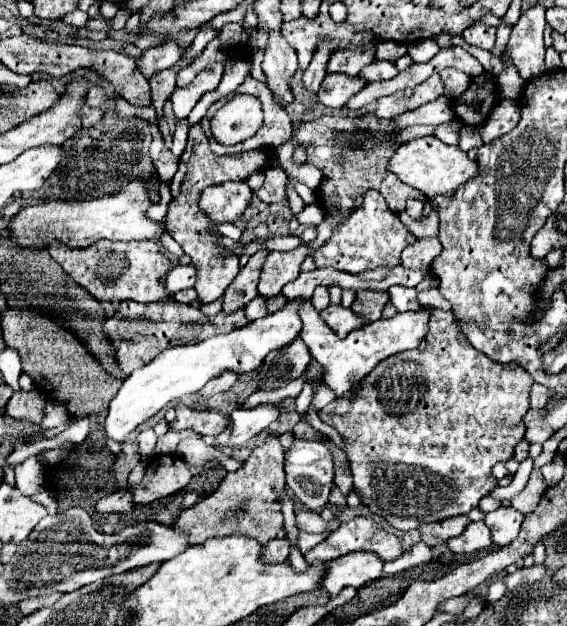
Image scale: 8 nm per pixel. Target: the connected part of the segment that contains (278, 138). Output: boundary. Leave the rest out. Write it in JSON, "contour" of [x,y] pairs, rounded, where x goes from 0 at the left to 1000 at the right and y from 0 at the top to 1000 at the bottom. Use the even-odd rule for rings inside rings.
{"contour":[[[437,121],[430,128],[430,134],[420,137],[416,150],[448,150],[462,165],[466,177],[466,198],[451,214],[441,222],[407,233],[384,230],[377,222],[370,206],[370,188],[390,173],[399,163],[399,157],[374,166],[365,176],[363,184],[353,195],[360,214],[367,217],[370,236],[383,248],[409,248],[422,243],[462,236],[462,233],[476,233],[476,236],[490,236],[501,227],[508,227],[515,220],[515,193],[508,187],[506,177],[496,174],[483,163],[478,144],[469,141],[469,134],[448,128],[444,121]]]}

